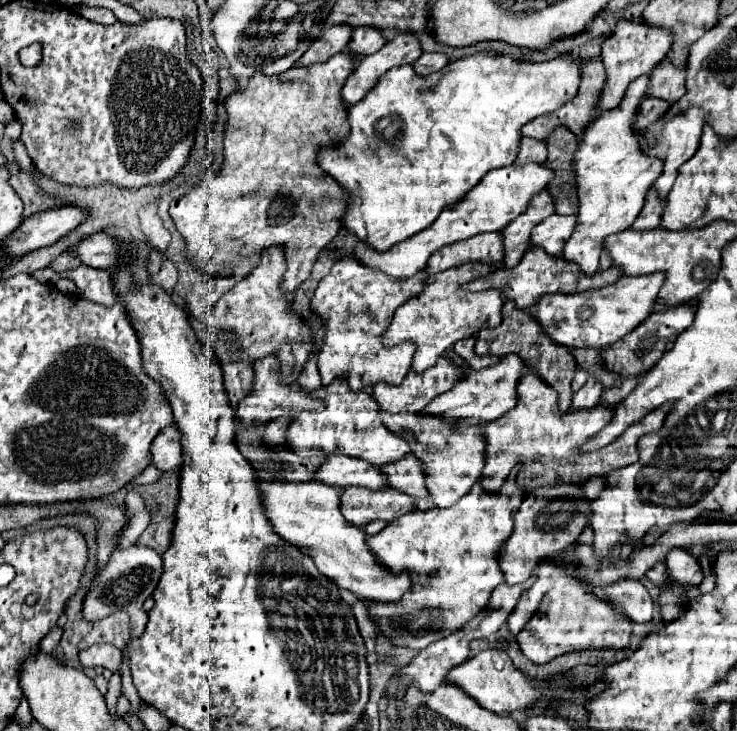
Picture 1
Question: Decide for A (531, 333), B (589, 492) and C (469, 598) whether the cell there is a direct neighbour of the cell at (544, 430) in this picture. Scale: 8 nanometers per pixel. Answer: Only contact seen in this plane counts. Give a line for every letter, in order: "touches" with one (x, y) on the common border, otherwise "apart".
A: touches (550, 388)
B: touches (592, 477)
C: touches (486, 492)

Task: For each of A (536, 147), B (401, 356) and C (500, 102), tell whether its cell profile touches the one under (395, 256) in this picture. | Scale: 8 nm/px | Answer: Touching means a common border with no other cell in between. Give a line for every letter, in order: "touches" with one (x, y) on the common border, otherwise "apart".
A: touches (528, 163)
B: touches (382, 272)
C: touches (437, 216)

